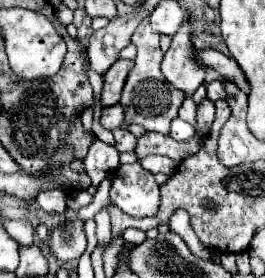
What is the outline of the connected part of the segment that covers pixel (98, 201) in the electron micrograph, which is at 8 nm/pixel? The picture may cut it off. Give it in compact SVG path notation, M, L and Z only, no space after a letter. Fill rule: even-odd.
M102 180L100 186L98 186L98 192L96 192L94 198L92 198L92 202L90 202L86 208L78 210L78 216L84 218L84 220L90 220L90 218L94 218L104 206L108 206L108 204L110 204L108 190L110 190L110 180Z

